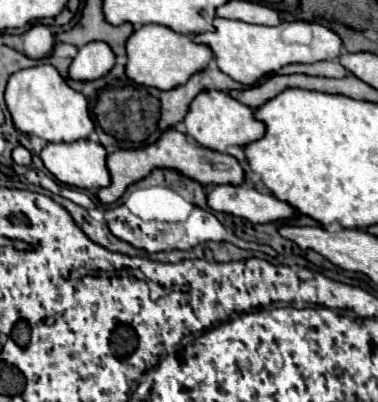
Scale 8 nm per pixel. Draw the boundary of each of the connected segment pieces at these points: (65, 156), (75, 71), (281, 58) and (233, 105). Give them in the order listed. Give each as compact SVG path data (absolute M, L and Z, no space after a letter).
M78 139L72 143L48 143L40 151L40 159L44 167L64 185L98 191L100 187L106 187L110 183L110 175L106 169L106 149L92 139Z
M92 41L78 49L78 55L70 65L70 79L94 81L104 77L114 67L114 53L102 41Z
M216 17L212 25L214 25L214 31L192 35L192 41L208 45L214 53L214 61L218 69L222 69L222 73L230 75L232 79L244 85L254 85L260 77L268 73L276 73L280 67L290 65L290 63L316 63L324 59L336 59L342 53L340 37L328 27L318 25L318 23L312 23L308 27L312 33L312 39L304 45L284 41L286 23L278 27L264 27L264 25L250 25L242 21L230 21L230 19Z
M216 89L200 91L194 97L184 117L184 125L186 125L186 133L192 139L196 139L202 147L208 147L220 153L224 153L228 147L244 147L246 143L256 141L264 133L264 125L260 121L254 121L250 107L232 99L228 93L216 91Z

